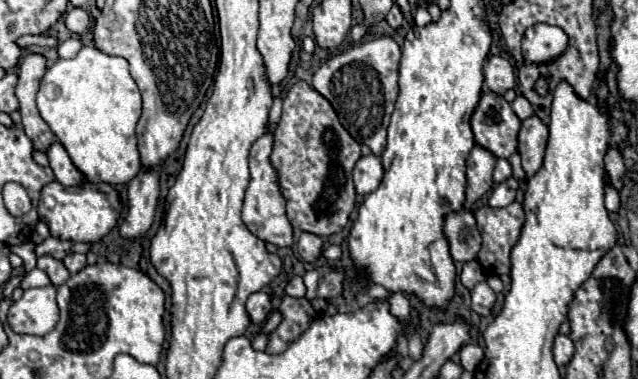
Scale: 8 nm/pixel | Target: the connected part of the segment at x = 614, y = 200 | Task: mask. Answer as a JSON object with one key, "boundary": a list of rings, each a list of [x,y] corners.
{"boundary":[[[607,186],[607,190],[605,190],[605,208],[609,212],[619,210],[619,194],[617,194],[617,190],[613,186]]]}

